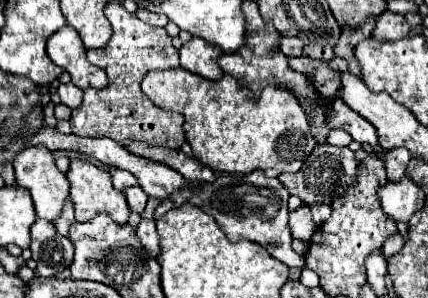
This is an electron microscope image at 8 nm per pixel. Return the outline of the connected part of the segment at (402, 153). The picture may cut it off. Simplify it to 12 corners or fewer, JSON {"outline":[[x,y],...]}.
{"outline":[[408,149],[384,155],[388,179],[398,183],[410,161]]}

